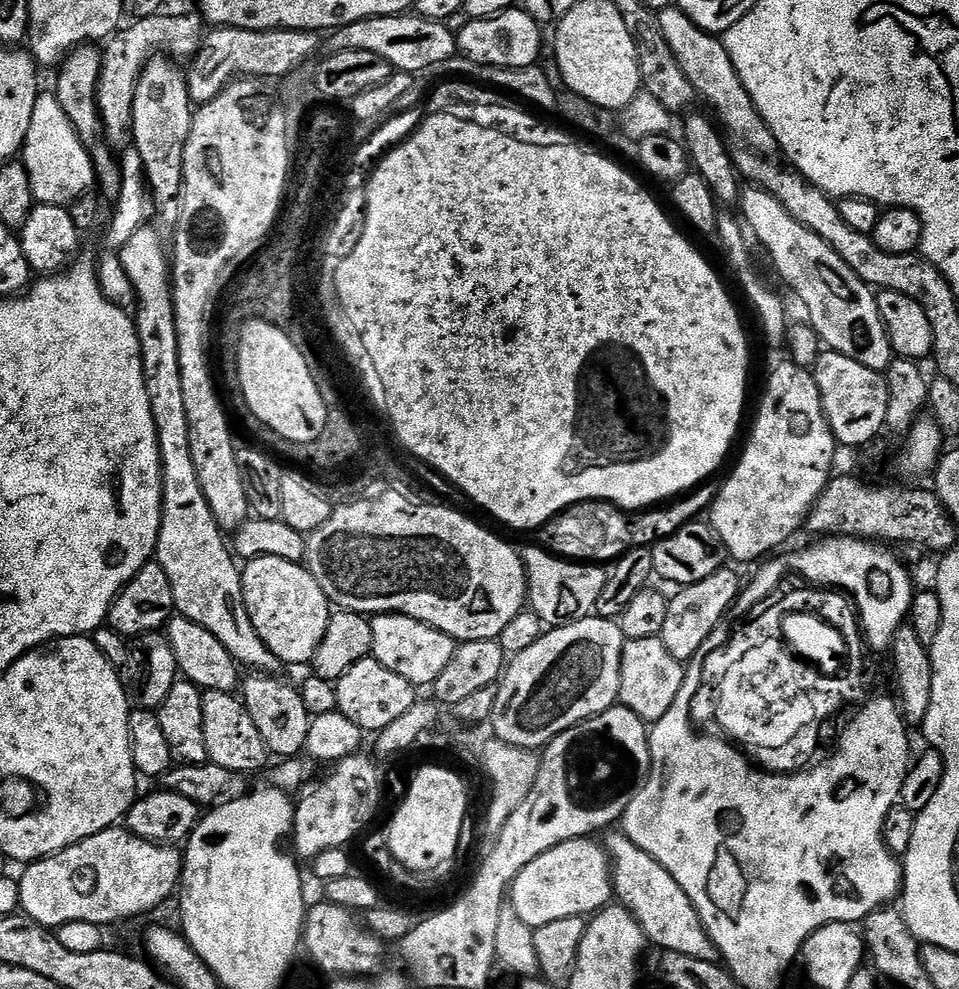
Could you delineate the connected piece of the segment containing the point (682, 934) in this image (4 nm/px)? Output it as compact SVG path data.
M609 831L604 838L602 847L610 861L615 899L630 910L630 914L640 923L645 941L649 945L657 944L664 952L715 961L718 953L714 942L708 937L707 930L702 926L702 918L694 910L690 898L686 898L682 886L674 882L670 870L646 854L646 850L637 846L623 831Z

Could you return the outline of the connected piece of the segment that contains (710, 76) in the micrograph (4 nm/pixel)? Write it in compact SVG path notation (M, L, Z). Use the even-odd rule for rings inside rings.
M678 6L659 9L660 29L674 54L678 58L678 66L686 78L694 86L697 97L709 100L720 111L719 123L729 128L744 144L749 144L756 154L772 154L778 145L768 124L760 117L754 106L746 86L742 86L742 78L738 78L738 70L734 70L734 62L730 62L730 54L724 49L723 39L713 33L703 32L694 21Z

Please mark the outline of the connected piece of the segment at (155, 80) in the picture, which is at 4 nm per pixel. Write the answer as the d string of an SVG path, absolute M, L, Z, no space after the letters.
M160 59L149 60L138 78L134 90L130 134L136 138L136 148L141 162L144 163L148 184L156 195L160 220L172 226L180 218L180 199L184 187L184 151L190 138L194 105L188 93L185 69L175 68L171 59Z

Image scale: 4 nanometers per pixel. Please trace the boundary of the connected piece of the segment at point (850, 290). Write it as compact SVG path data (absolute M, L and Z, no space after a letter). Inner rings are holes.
M748 186L743 189L740 203L744 210L742 220L756 235L758 243L768 250L769 258L776 267L776 272L796 291L798 299L808 311L807 323L817 332L821 341L828 346L838 346L838 351L852 356L862 366L868 366L875 372L887 373L889 364L894 359L890 338L878 314L876 292L868 287L862 278L842 262L822 238L811 232L802 222L798 222L764 188Z

